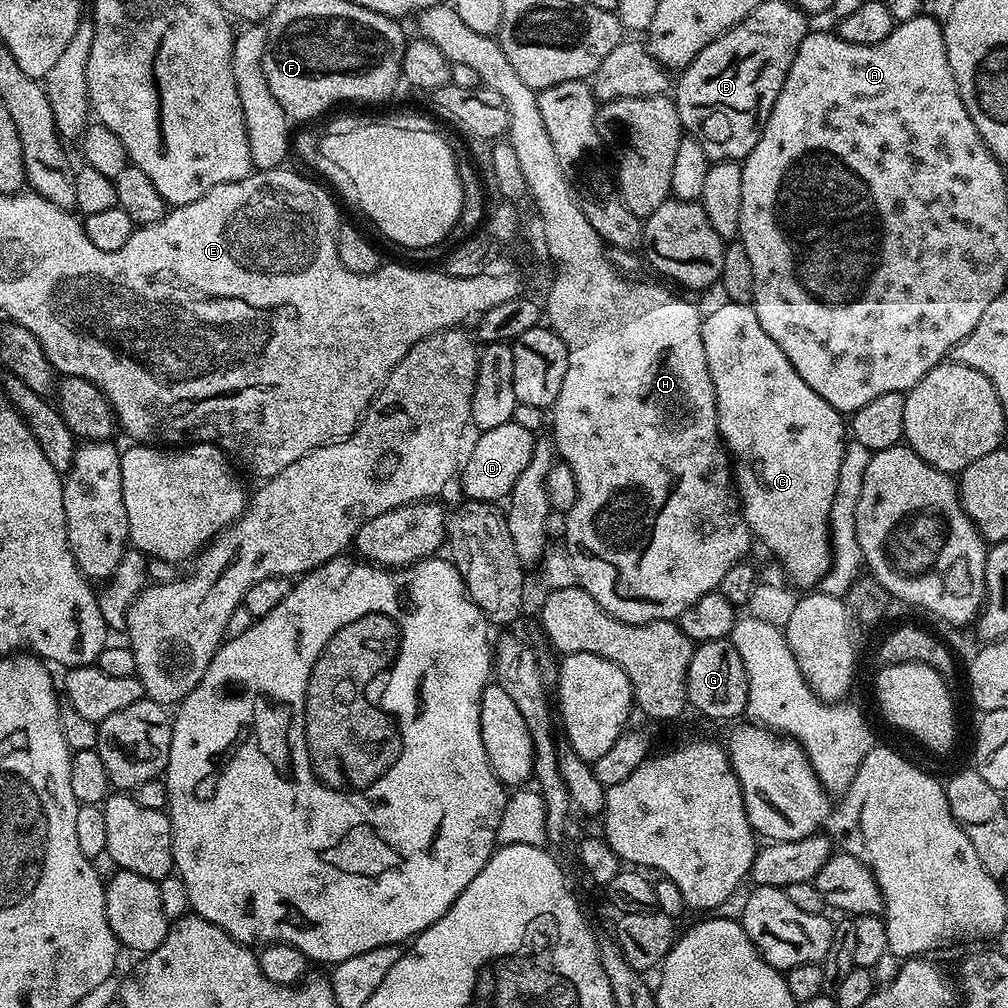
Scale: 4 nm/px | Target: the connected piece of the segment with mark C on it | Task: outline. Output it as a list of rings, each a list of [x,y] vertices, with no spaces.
[[[723,303],[718,305],[709,316],[707,313],[703,317],[700,333],[703,345],[706,346],[706,360],[710,366],[711,378],[716,391],[716,409],[720,412],[718,414],[720,438],[724,442],[725,449],[730,453],[730,460],[734,465],[734,484],[738,489],[738,499],[742,505],[744,521],[747,522],[753,537],[759,543],[761,540],[776,555],[776,560],[784,567],[785,574],[793,580],[791,583],[797,589],[808,590],[819,585],[831,566],[829,516],[834,492],[838,485],[839,466],[842,465],[846,443],[846,420],[841,412],[834,410],[834,406],[830,406],[830,402],[826,402],[826,398],[818,398],[818,394],[814,394],[814,390],[810,386],[806,386],[806,382],[802,382],[798,370],[794,370],[794,366],[790,366],[790,358],[786,358],[786,354],[782,354],[778,342],[774,342],[774,338],[770,338],[770,334],[766,334],[766,330],[762,330],[762,322],[758,322],[758,314],[751,304]]]

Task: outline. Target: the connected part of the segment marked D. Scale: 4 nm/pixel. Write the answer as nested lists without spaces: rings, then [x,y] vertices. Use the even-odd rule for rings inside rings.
[[[513,419],[507,420],[502,426],[494,426],[494,430],[486,430],[477,435],[472,449],[467,449],[458,472],[458,484],[464,487],[464,496],[469,500],[495,502],[507,501],[514,490],[514,482],[526,466],[530,466],[530,458],[534,454],[534,446],[538,439],[537,433],[518,426]]]

